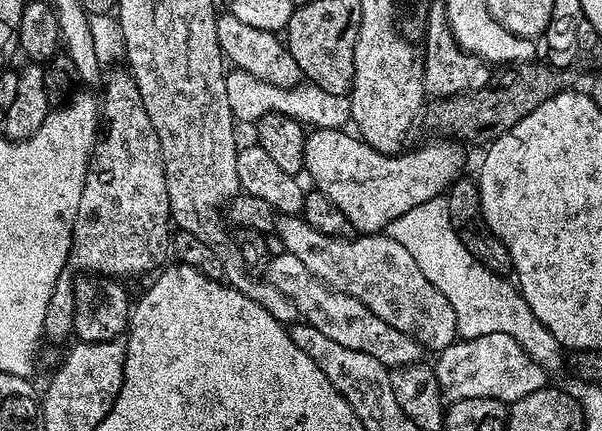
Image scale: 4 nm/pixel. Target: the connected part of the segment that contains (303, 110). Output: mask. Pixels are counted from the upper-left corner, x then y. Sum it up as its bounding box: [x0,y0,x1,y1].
[226,70,351,129]

